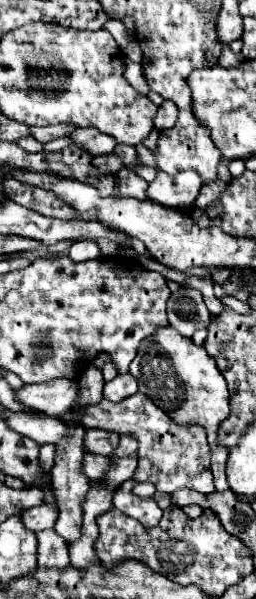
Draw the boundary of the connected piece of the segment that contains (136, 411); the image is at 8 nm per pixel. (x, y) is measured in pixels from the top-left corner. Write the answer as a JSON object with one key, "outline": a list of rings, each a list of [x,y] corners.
{"outline":[[[135,393],[121,403],[111,403],[107,399],[79,407],[77,411],[67,411],[61,415],[63,421],[75,421],[85,431],[105,429],[115,433],[131,433],[139,441],[139,467],[133,473],[131,481],[153,483],[161,493],[173,493],[177,489],[195,489],[199,493],[213,493],[213,475],[211,475],[211,445],[207,443],[205,429],[201,425],[177,425],[163,409],[151,403],[143,393]]]}

